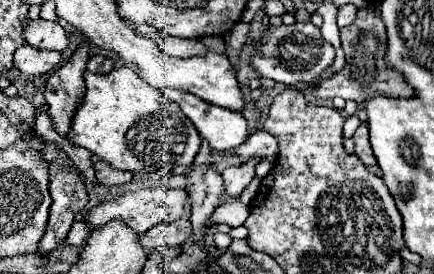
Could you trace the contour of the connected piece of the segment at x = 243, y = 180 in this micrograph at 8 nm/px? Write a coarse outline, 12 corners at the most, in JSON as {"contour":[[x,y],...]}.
{"contour":[[258,160],[226,168],[224,196],[226,204],[242,194],[252,182]]}

